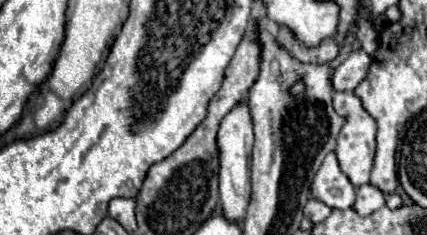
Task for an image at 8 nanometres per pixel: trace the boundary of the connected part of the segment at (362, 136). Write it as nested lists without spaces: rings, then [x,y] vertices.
[[[334,92],[334,110],[346,120],[338,134],[338,144],[336,144],[336,156],[338,156],[340,170],[350,178],[354,186],[362,186],[370,180],[370,168],[374,162],[376,120],[364,110],[362,100],[354,92]]]

